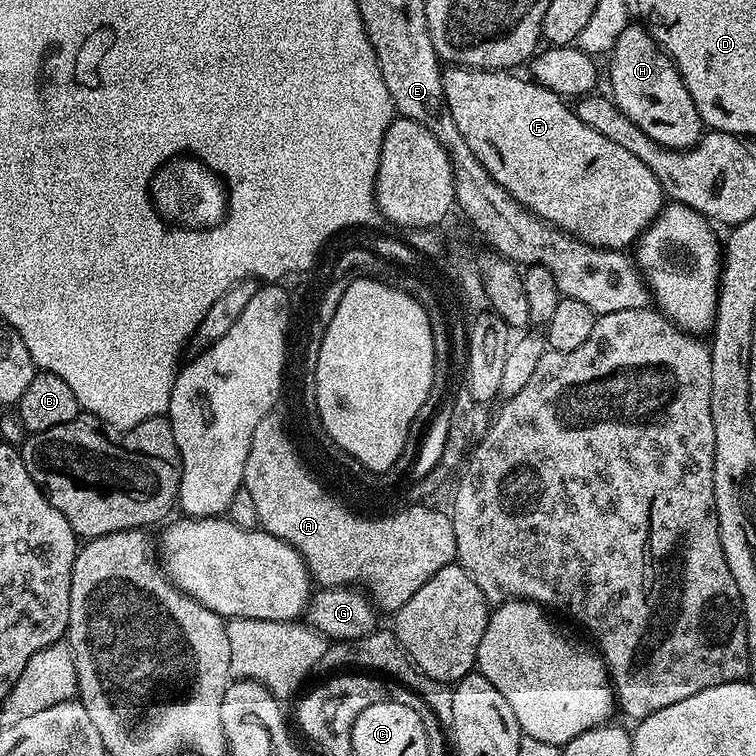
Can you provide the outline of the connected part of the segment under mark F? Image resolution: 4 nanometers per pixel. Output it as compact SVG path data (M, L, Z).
M448 66L442 75L446 106L454 114L458 134L466 138L474 158L490 170L490 178L535 216L579 236L584 244L624 250L639 240L664 209L666 197L658 178L654 178L654 170L630 150L618 146L618 142L598 134L598 130L590 130L565 97L546 90L531 78L512 76L516 74L508 70Z

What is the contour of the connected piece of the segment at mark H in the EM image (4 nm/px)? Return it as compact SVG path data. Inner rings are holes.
M630 22L618 35L608 64L608 80L612 83L611 99L654 142L663 148L693 148L700 141L702 125L694 106L694 98L686 90L676 63L658 46L643 23Z

